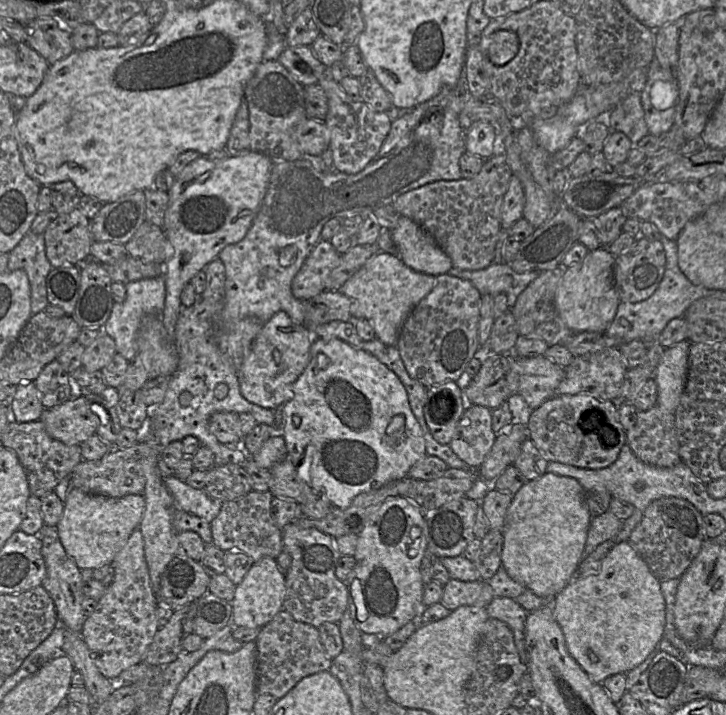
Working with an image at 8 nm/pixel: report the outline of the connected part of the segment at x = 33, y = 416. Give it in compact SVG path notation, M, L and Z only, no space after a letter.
M35 382L22 383L16 387L16 394L12 402L12 417L15 422L37 421L44 409Z

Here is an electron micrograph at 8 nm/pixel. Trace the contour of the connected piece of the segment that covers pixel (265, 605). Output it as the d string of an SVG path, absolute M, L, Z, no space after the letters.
M264 557L256 562L236 586L235 595L230 602L232 606L231 621L237 627L262 628L267 625L281 610L285 596L286 576L280 571L277 561Z

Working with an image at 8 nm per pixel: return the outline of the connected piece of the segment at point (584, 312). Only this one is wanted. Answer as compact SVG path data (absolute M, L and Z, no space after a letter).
M607 247L589 251L575 264L563 268L554 301L558 314L574 333L605 333L616 316L621 301L614 285L614 261Z

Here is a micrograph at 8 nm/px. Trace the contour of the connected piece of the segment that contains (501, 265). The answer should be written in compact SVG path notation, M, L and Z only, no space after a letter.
M501 260L480 270L452 267L447 273L470 281L481 295L505 294L509 309L515 305L519 294L540 274L538 271L517 273Z

